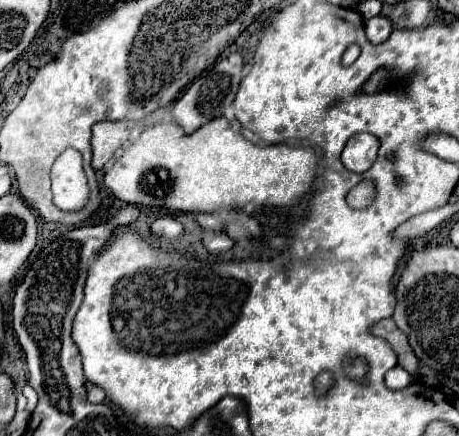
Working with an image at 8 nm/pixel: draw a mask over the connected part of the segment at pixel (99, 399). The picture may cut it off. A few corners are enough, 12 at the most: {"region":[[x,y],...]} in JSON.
{"region":[[87,381],[87,399],[91,403],[103,403],[105,391]]}

